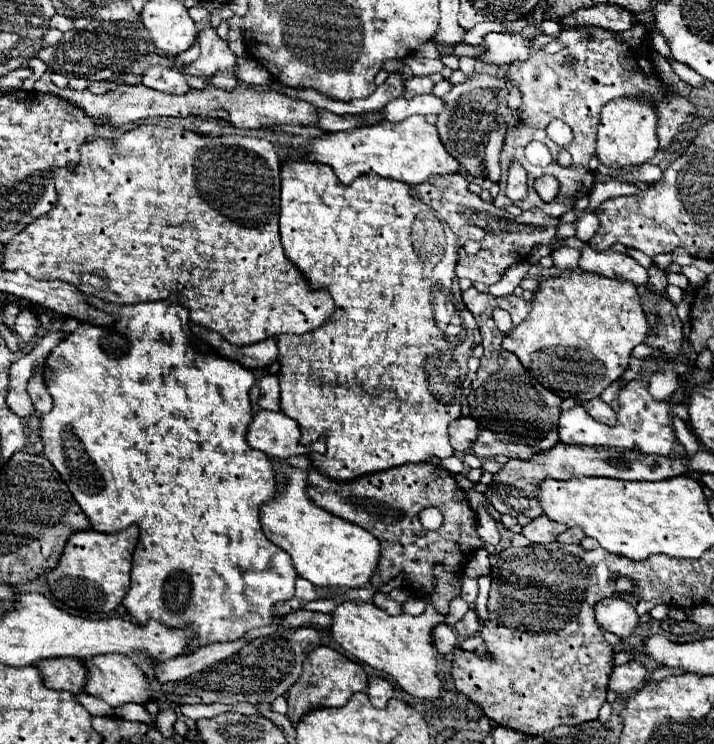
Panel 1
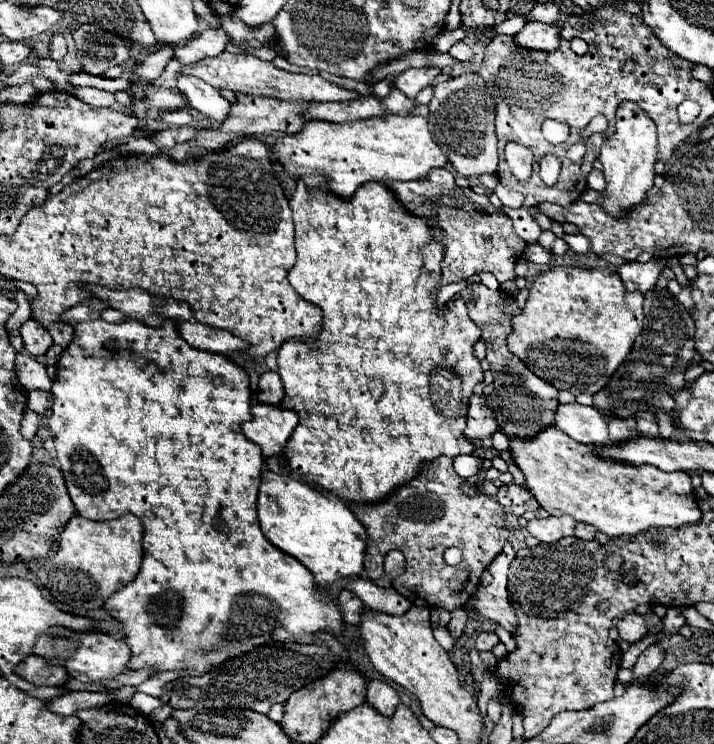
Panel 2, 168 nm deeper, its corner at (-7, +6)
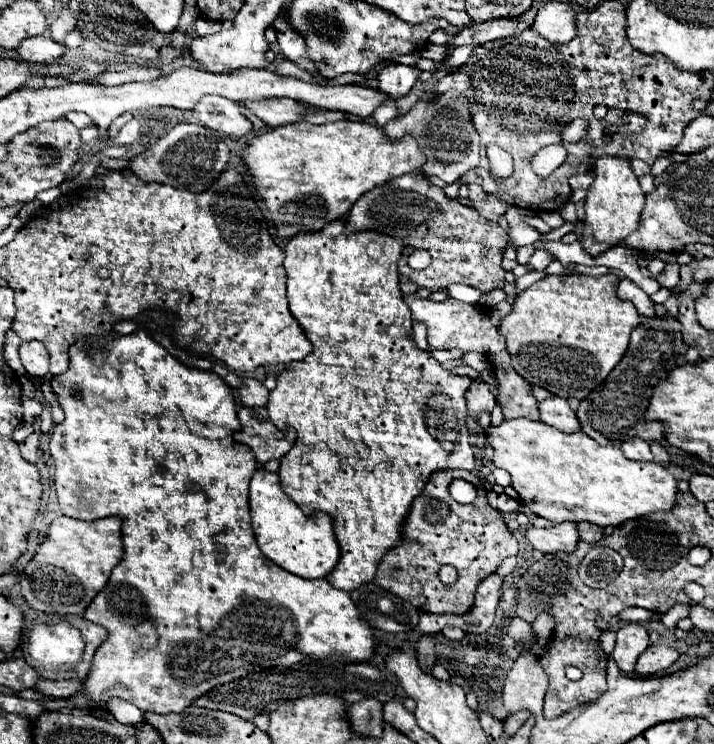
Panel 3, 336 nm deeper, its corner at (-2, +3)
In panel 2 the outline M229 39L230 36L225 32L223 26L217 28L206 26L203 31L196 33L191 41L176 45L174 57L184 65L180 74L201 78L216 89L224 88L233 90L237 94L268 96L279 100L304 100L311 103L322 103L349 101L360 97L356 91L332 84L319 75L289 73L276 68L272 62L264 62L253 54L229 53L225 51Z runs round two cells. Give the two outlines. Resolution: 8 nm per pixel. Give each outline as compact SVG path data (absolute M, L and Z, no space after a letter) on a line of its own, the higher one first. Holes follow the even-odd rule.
M206 26L203 31L196 33L191 41L176 45L174 57L183 65L193 64L204 60L204 58L215 57L225 51L230 36L225 32L223 26L211 28Z
M227 51L217 54L215 57L204 58L199 62L184 65L180 74L186 74L201 78L213 86L213 88L224 88L233 90L237 94L251 96L268 96L279 100L304 100L313 102L340 102L354 100L360 94L354 90L345 89L338 84L332 84L319 75L307 75L303 73L289 73L276 68L272 62L259 59L249 53L229 53Z

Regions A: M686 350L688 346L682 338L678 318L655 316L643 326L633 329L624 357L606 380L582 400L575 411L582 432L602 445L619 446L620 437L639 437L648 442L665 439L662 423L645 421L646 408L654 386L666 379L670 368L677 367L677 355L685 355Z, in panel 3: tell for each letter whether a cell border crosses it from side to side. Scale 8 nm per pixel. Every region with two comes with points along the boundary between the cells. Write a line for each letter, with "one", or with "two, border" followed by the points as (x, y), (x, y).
A: one

